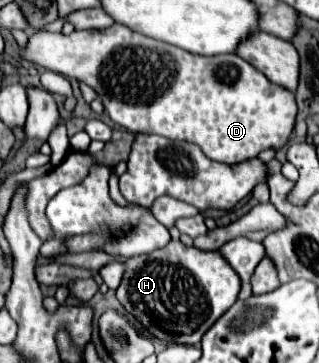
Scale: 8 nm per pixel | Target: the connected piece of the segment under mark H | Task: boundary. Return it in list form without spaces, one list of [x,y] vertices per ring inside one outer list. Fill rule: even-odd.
[[[171,240],[165,248],[127,258],[115,296],[155,338],[199,344],[201,336],[237,300],[239,290],[239,276],[217,250],[203,252],[195,246],[185,246],[181,240]]]

